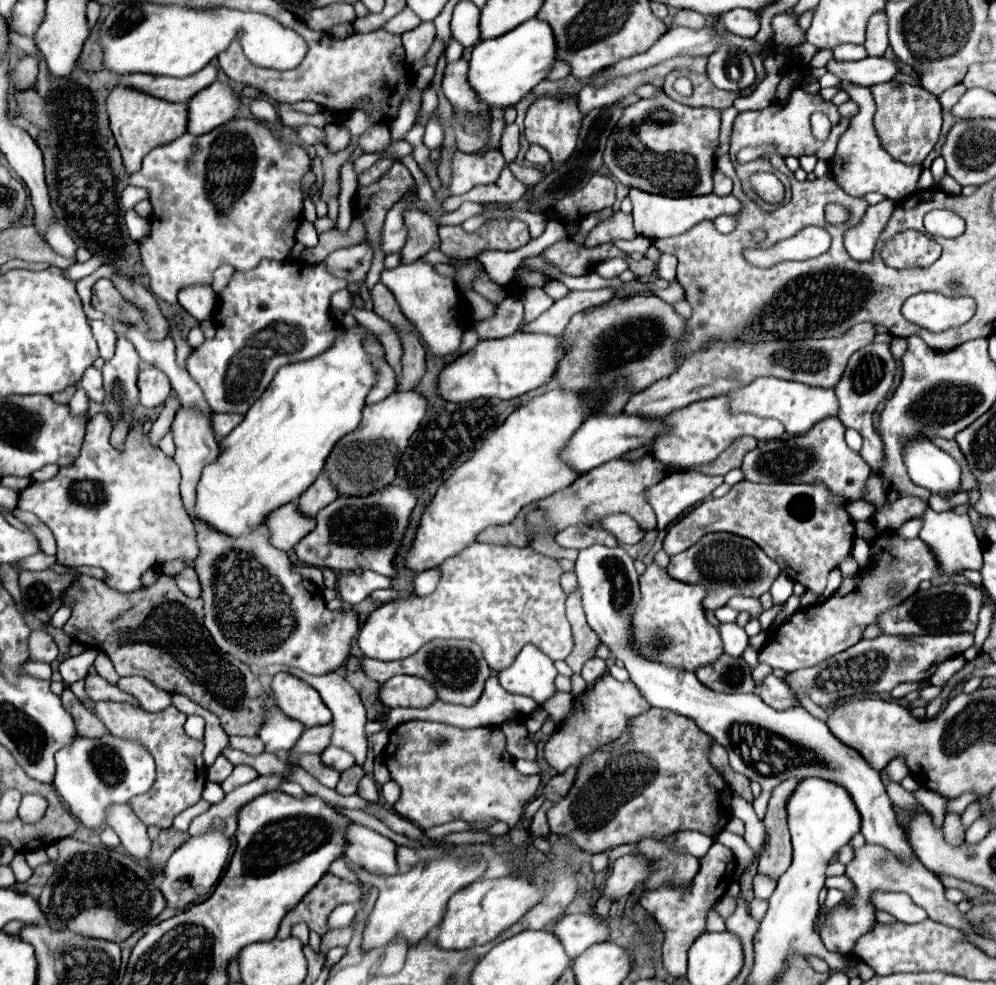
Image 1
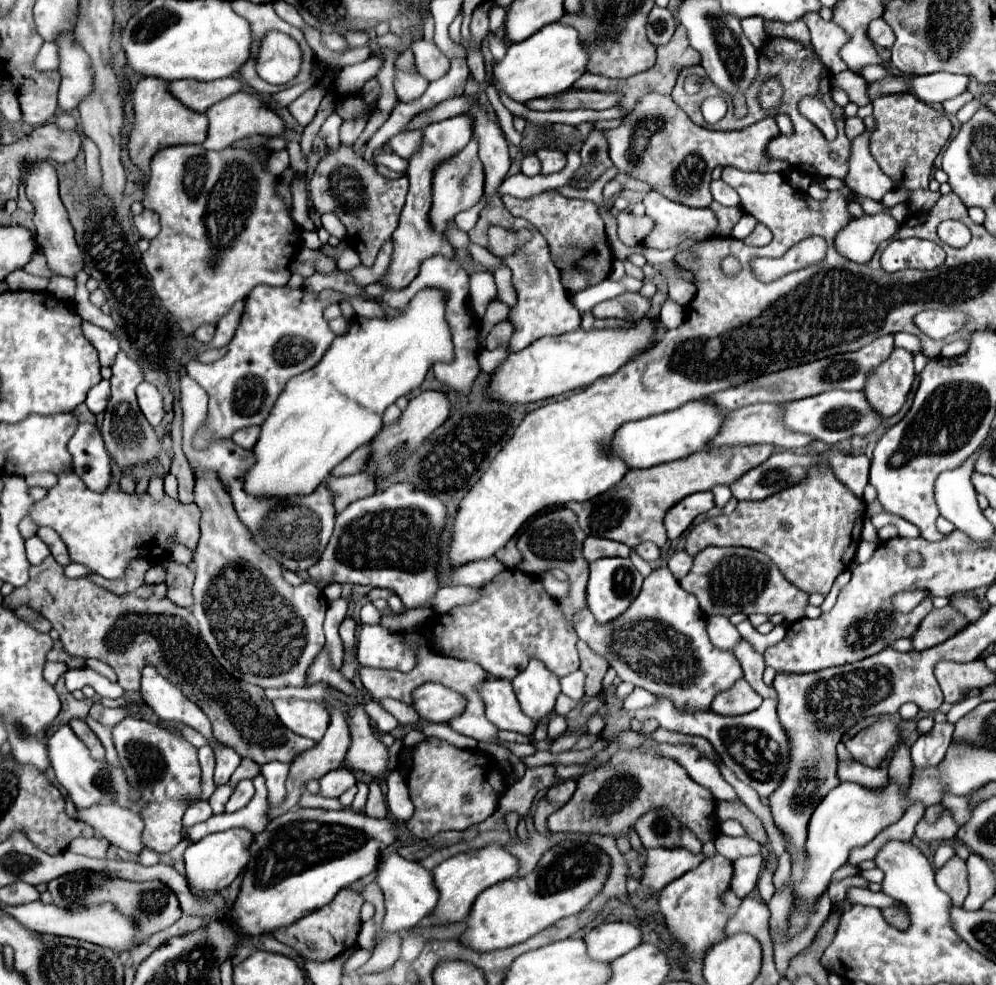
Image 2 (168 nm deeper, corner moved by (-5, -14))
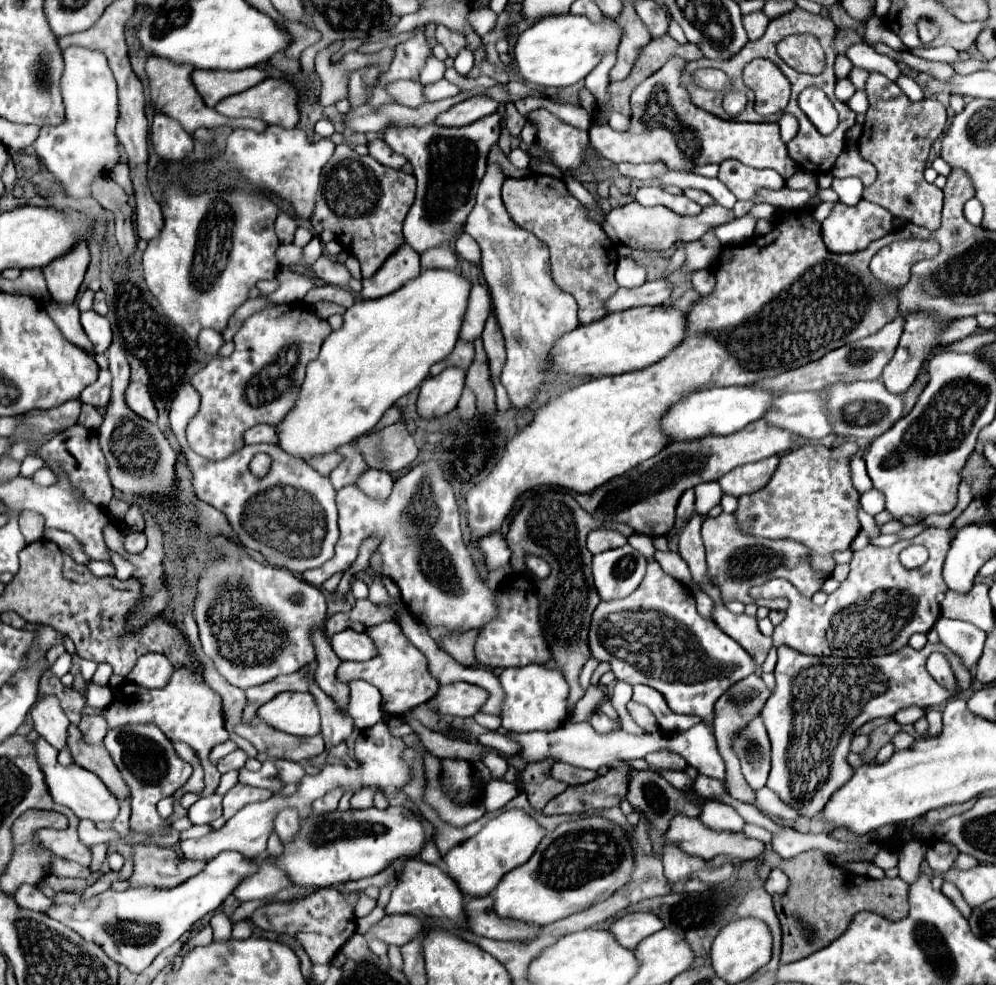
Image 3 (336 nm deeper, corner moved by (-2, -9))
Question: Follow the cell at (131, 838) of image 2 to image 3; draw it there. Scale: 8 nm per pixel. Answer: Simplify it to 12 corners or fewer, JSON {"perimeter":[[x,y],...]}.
{"perimeter":[[42,737],[36,761],[54,803],[78,819],[112,823],[118,799],[88,769],[58,763]]}

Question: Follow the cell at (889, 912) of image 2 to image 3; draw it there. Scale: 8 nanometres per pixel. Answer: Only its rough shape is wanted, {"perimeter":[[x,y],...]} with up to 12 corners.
{"perimeter":[[820,849],[764,865],[774,895],[782,963],[838,939],[856,913],[900,921],[908,883],[832,865]]}

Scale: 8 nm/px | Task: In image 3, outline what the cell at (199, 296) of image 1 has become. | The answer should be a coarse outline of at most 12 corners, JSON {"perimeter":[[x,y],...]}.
{"perimeter":[[204,329],[198,347],[208,355],[218,355],[224,339],[214,329]]}

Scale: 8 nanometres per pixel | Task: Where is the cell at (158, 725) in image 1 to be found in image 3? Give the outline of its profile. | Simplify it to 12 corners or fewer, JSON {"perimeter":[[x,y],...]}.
{"perimeter":[[156,725],[110,729],[104,747],[132,791],[130,829],[168,829],[156,803],[190,779]]}

